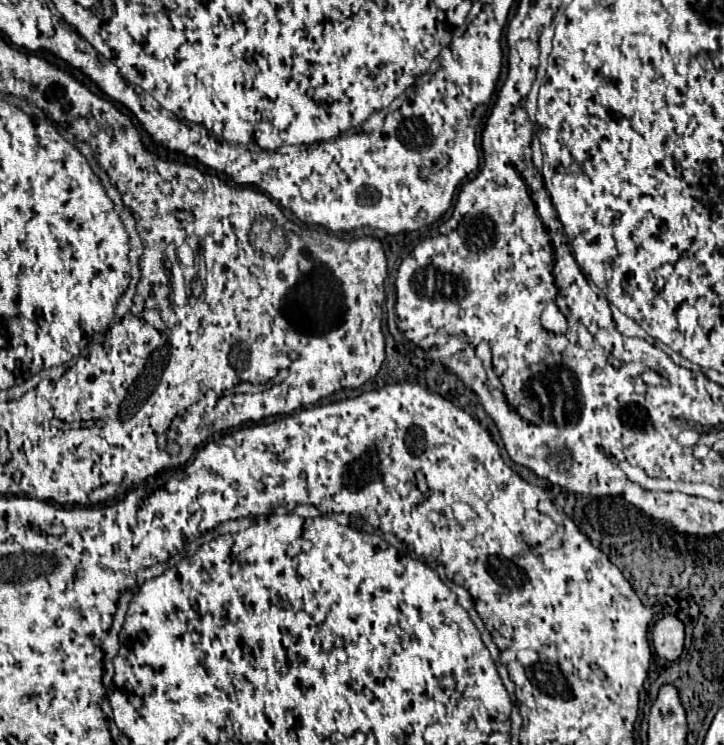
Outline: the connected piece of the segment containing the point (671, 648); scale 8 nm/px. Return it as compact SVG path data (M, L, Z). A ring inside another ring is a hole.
M673 613L663 615L653 627L653 647L657 655L667 661L679 659L683 651L683 639L685 639L683 623Z

